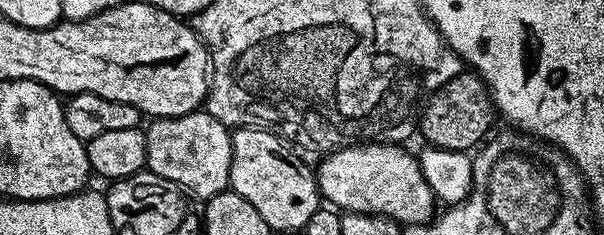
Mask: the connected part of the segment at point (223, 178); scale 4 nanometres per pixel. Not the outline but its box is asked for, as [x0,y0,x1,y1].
[144,109,232,201]

